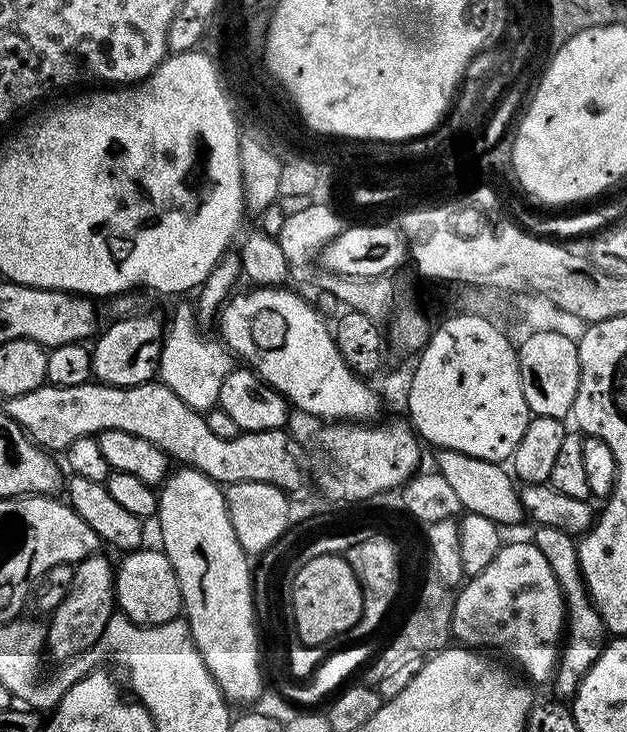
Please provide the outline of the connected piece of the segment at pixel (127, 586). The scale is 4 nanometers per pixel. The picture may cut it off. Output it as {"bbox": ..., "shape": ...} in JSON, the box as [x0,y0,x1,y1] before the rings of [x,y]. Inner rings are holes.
{"bbox":[116,547,184,626],"shape":[[[145,547],[129,552],[116,568],[116,608],[123,615],[141,626],[165,624],[177,619],[184,607],[180,583],[174,574],[174,566],[163,551]]]}

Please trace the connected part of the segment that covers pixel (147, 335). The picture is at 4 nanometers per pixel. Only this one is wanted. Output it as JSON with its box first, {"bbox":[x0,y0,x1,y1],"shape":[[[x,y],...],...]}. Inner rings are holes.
{"bbox":[91,315,166,388],"shape":[[[132,315],[116,318],[120,320],[114,321],[108,329],[105,327],[91,345],[91,375],[101,384],[123,388],[138,386],[149,383],[157,375],[160,366],[160,346],[166,331],[165,325],[162,320],[160,324],[156,316]]]}

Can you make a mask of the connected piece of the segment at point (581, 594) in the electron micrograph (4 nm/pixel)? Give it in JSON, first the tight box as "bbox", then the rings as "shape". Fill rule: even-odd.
{"bbox":[534,527,606,698],"shape":[[[537,527],[535,529],[534,543],[538,546],[538,550],[542,550],[542,555],[546,557],[546,562],[550,562],[550,570],[554,570],[554,578],[558,578],[558,586],[564,595],[564,614],[566,617],[566,635],[562,641],[560,650],[560,663],[557,664],[554,673],[554,685],[556,684],[557,697],[571,698],[575,696],[578,686],[583,682],[584,675],[590,670],[590,666],[594,666],[594,662],[598,658],[598,654],[603,650],[606,643],[606,629],[602,618],[598,614],[598,610],[594,606],[594,602],[588,593],[588,587],[584,581],[584,575],[580,569],[578,562],[578,543],[577,537],[566,534],[566,530],[554,530],[553,528]]]}

